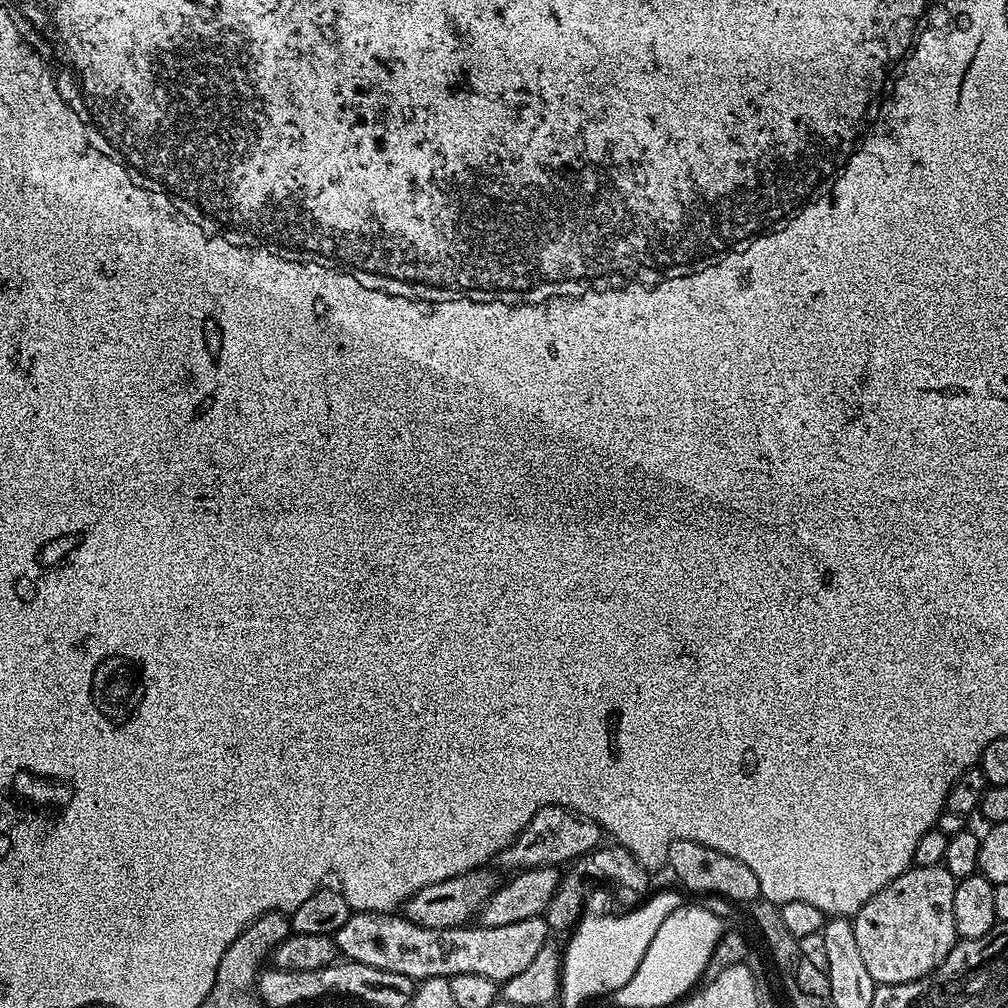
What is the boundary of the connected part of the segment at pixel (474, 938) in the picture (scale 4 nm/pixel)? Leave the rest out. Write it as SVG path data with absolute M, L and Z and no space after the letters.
M353 912L335 932L334 939L336 951L345 961L406 974L414 982L425 980L427 976L449 977L454 974L482 974L503 982L514 978L514 974L526 970L526 966L534 962L538 950L549 943L550 929L543 916L497 928L461 926L434 930L418 926L396 912Z

